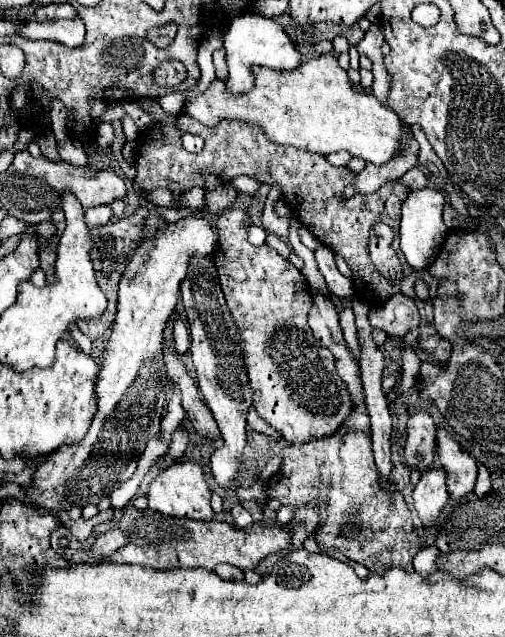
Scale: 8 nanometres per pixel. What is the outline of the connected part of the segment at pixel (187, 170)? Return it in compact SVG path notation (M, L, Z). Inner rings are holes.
M184 114L176 118L174 126L166 126L166 124L152 124L152 126L150 126L150 128L148 128L148 130L144 132L144 140L142 140L142 132L138 132L138 138L136 138L136 152L134 152L134 168L136 168L136 178L134 178L134 182L138 182L138 184L142 186L142 190L146 190L146 192L152 192L152 190L156 190L156 188L168 188L168 190L170 190L170 192L172 192L174 196L182 196L182 194L186 194L188 190L192 190L194 186L200 186L200 188L204 188L204 190L208 190L208 188L212 190L212 188L214 188L214 186L218 186L220 182L230 182L232 178L236 178L236 176L242 176L242 174L246 174L246 176L252 176L252 178L260 180L262 184L268 184L268 186L278 186L278 188L282 190L282 198L284 198L284 200L286 200L286 204L290 204L290 208L292 208L292 216L294 216L294 218L298 218L298 220L300 220L300 222L302 222L302 224L304 224L304 226L306 226L306 228L308 228L308 230L310 230L310 232L312 232L312 234L314 234L314 236L316 236L316 238L318 238L318 240L320 240L322 244L326 244L326 246L328 246L328 248L332 248L332 250L334 250L334 252L336 252L338 256L342 256L342 258L346 260L346 264L348 264L348 266L350 266L350 270L352 270L352 282L354 282L354 288L356 288L356 292L360 294L360 298L362 298L362 300L366 300L366 302L368 302L368 300L378 300L378 302L386 302L390 294L398 292L398 286L394 286L394 284L388 284L388 286L380 286L380 274L378 274L378 270L370 270L370 268L372 268L372 264L370 264L370 256L368 256L368 232L370 232L370 228L372 228L372 226L374 226L376 222L384 222L384 224L388 224L388 226L390 226L390 228L392 228L392 230L394 231L395 237L392 243L392 247L394 248L395 251L399 251L398 255L400 255L401 258L401 253L399 248L400 208L402 208L402 202L406 200L406 194L410 192L410 188L408 188L408 186L404 186L404 184L402 184L402 182L398 182L398 180L394 180L394 182L388 182L386 186L382 186L382 188L380 188L378 192L374 192L374 194L354 194L352 198L342 198L342 190L344 190L344 186L346 186L346 184L350 184L350 182L354 182L354 178L356 178L356 174L354 174L352 170L348 170L346 166L342 166L342 168L336 168L336 166L332 166L332 164L330 164L330 162L326 160L326 156L322 156L322 154L312 154L312 152L306 152L306 150L296 150L296 148L292 148L292 146L286 146L286 148L284 148L284 146L276 146L276 144L272 144L272 142L270 142L270 140L268 140L268 138L264 136L264 132L262 132L262 130L260 130L258 126L250 126L250 124L246 124L246 122L240 122L240 120L230 120L230 122L220 122L220 124L216 126L216 128L208 128L208 126L202 126L202 124L198 122L198 120L194 120L194 118L190 118L190 116L184 116ZM186 132L190 132L190 134L198 134L198 136L202 136L202 138L204 138L204 148L202 148L202 152L200 152L200 154L188 154L188 152L184 150L184 146L182 146L182 140L180 140L180 138L182 138L182 134L186 134Z

